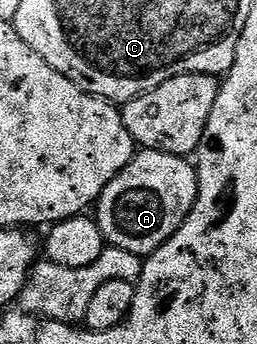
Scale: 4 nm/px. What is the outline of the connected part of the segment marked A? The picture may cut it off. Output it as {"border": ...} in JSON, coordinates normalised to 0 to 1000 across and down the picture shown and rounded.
{"border":[[[525,439],[514,462],[405,541],[377,576],[374,637],[416,712],[572,747],[615,724],[747,610],[770,561],[770,506],[735,462],[673,442]]]}

